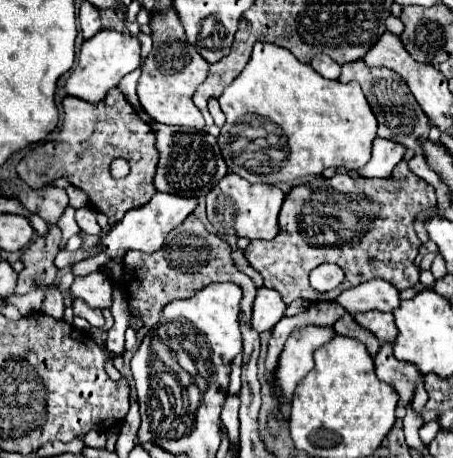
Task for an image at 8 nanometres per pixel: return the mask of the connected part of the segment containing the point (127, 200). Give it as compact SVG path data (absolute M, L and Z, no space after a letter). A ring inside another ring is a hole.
M114 88L98 104L66 96L62 100L62 108L64 124L56 138L36 144L30 152L26 152L26 156L16 166L18 176L30 188L42 188L44 184L64 176L70 180L70 184L78 186L90 196L92 208L104 212L114 220L122 220L128 210L150 202L150 198L156 194L152 184L158 164L158 152L154 146L156 138L152 128L126 102L124 94ZM118 156L130 162L130 174L124 180L114 180L108 170L110 162Z

